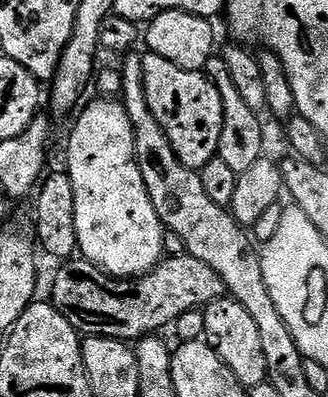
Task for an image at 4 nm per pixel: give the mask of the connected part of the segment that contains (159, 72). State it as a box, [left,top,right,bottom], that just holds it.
[142,54,223,172]

